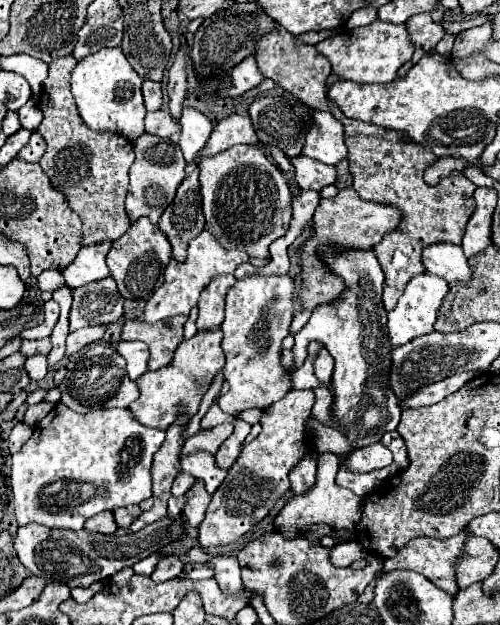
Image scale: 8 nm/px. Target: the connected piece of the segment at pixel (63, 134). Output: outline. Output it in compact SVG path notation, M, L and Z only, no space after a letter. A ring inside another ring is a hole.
M70 56L58 58L50 64L50 74L38 100L44 120L36 132L46 142L46 152L40 158L40 166L50 178L50 184L64 194L68 206L80 214L82 246L92 246L104 240L116 240L132 224L124 210L124 198L128 188L128 168L134 162L134 152L132 144L120 134L92 132L84 126L70 92L70 74L74 66L76 62Z

